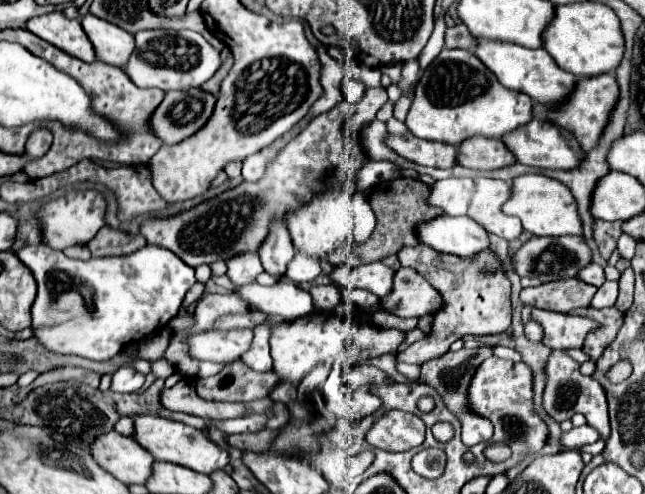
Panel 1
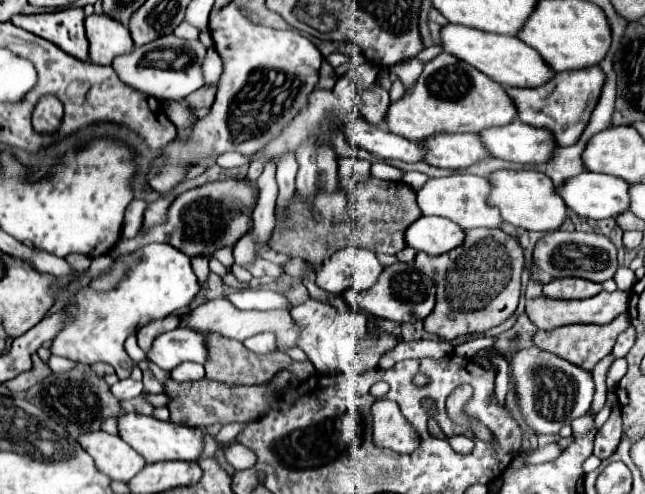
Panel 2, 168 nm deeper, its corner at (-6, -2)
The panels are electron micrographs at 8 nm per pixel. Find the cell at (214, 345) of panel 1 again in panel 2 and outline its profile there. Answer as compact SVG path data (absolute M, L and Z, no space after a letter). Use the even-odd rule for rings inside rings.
M176 328L156 336L146 356L160 368L170 372L172 368L176 368L186 360L204 364L208 358L208 350L204 344L204 336L188 328Z

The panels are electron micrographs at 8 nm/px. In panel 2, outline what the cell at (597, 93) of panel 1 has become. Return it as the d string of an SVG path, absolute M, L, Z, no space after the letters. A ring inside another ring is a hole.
M590 66L584 70L568 70L564 74L556 74L546 84L536 88L506 88L506 94L512 98L520 122L550 130L556 146L572 146L588 124L588 118L598 102L602 84L604 72L600 70L600 66Z

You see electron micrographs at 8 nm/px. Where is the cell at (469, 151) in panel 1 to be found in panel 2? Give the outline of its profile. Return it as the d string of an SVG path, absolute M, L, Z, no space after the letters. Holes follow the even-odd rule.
M434 134L420 144L426 150L426 164L448 170L462 170L478 160L490 158L484 146L480 146L478 134Z

